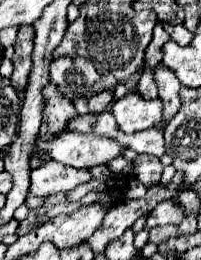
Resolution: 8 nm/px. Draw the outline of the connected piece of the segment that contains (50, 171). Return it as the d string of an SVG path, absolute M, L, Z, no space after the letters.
M49 159L43 167L31 171L31 193L47 197L59 191L71 191L89 179L91 173L87 169L73 169Z

